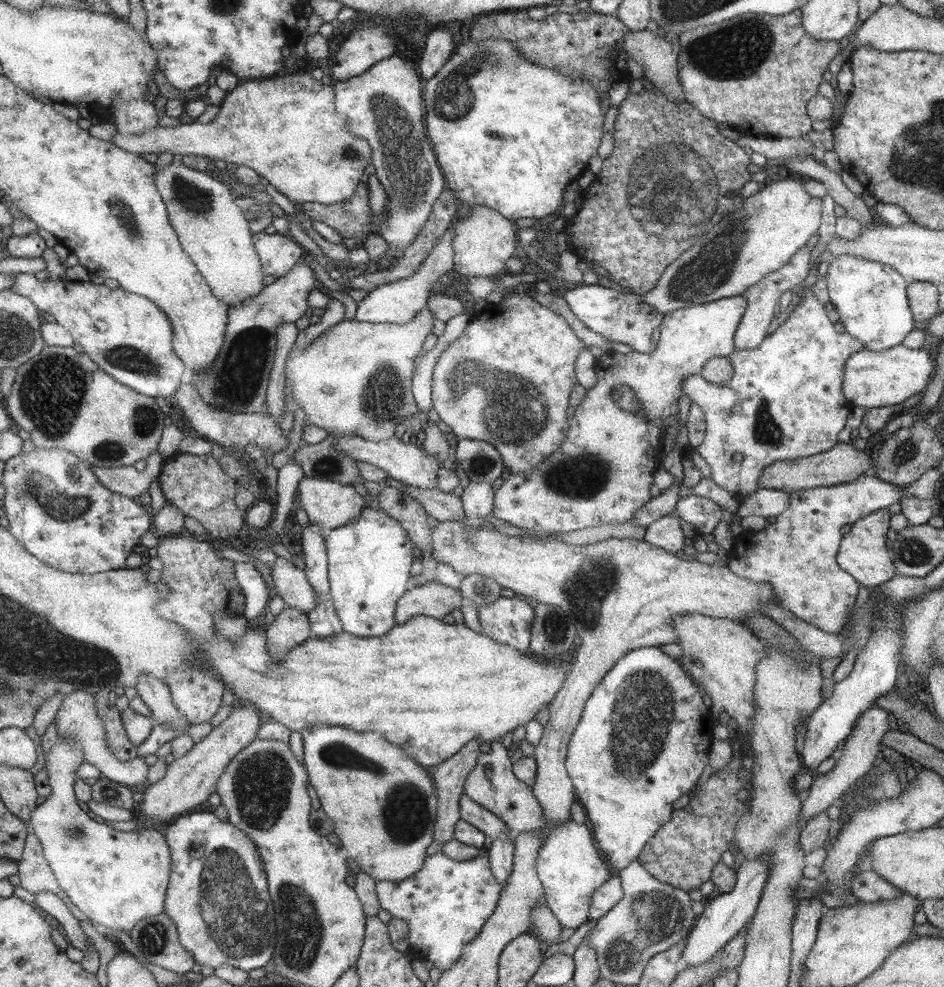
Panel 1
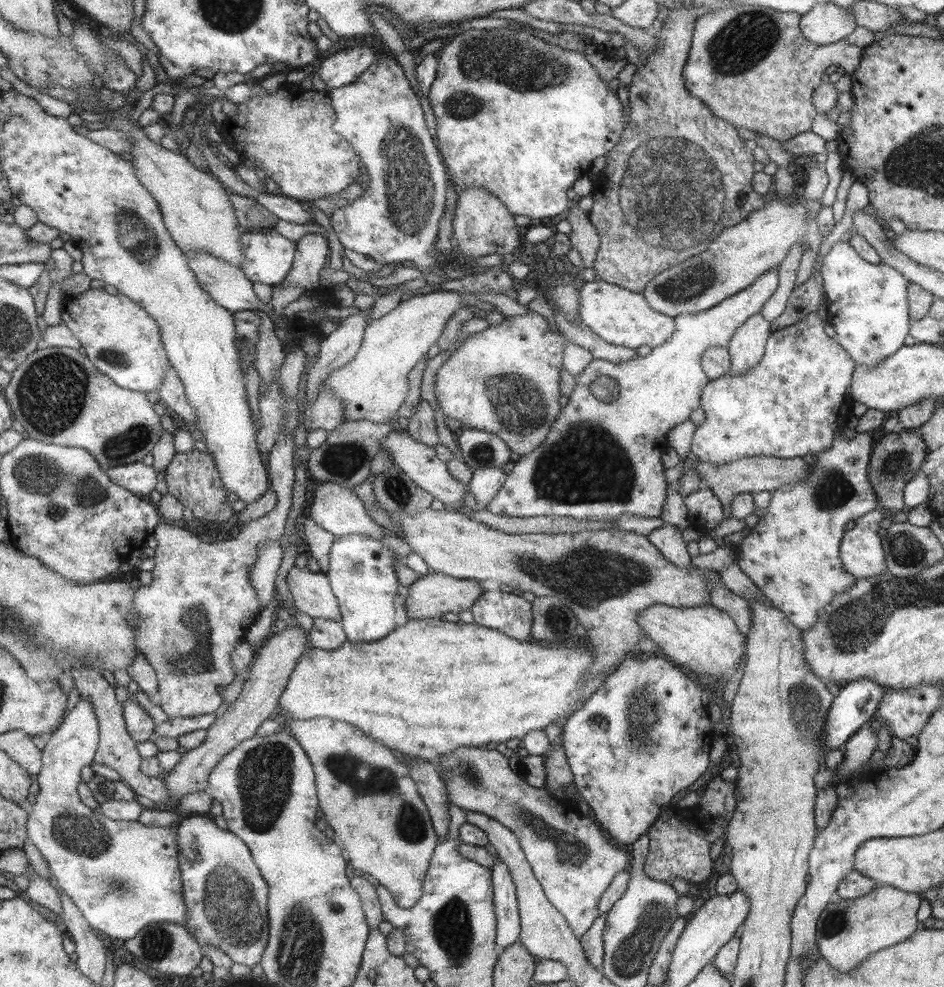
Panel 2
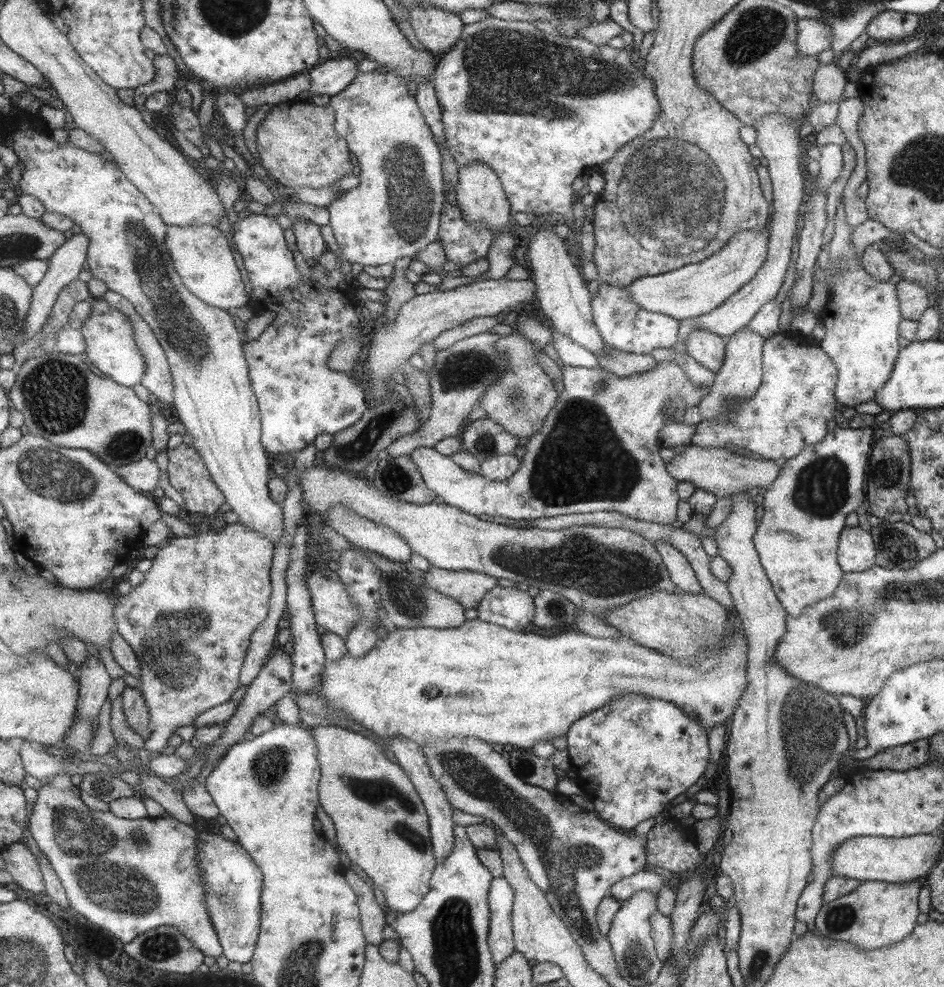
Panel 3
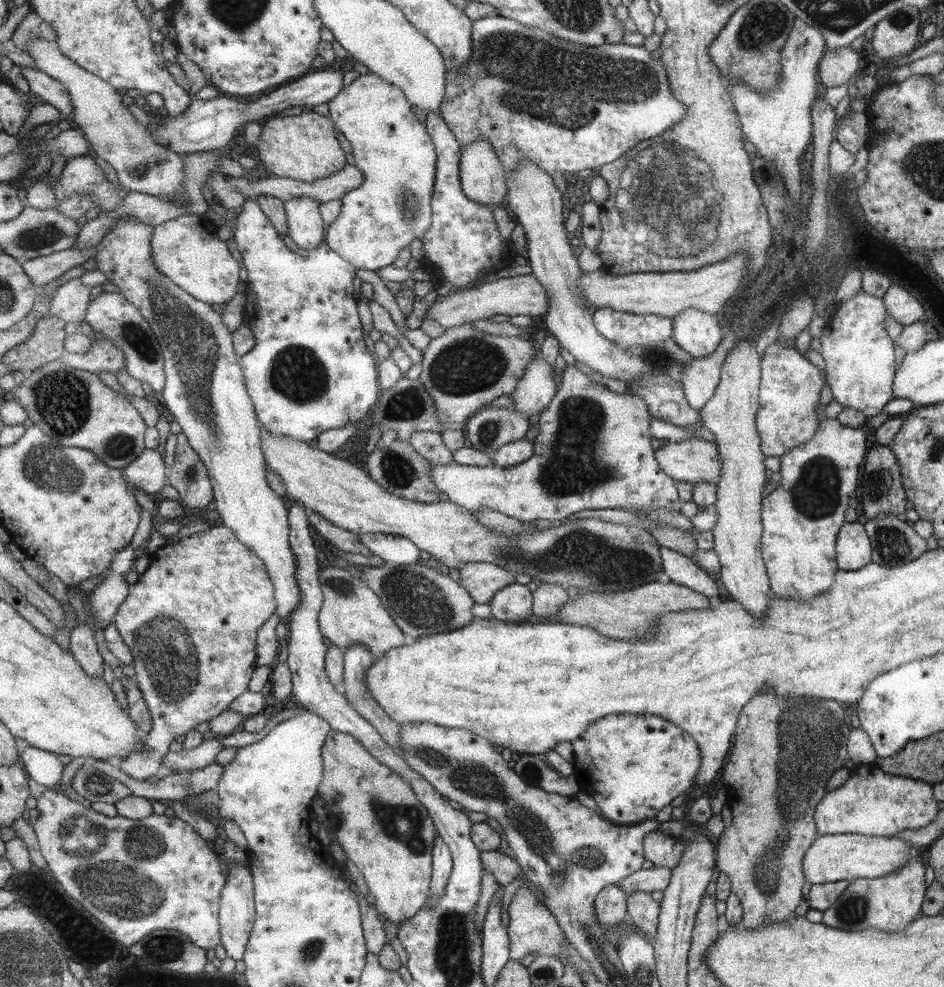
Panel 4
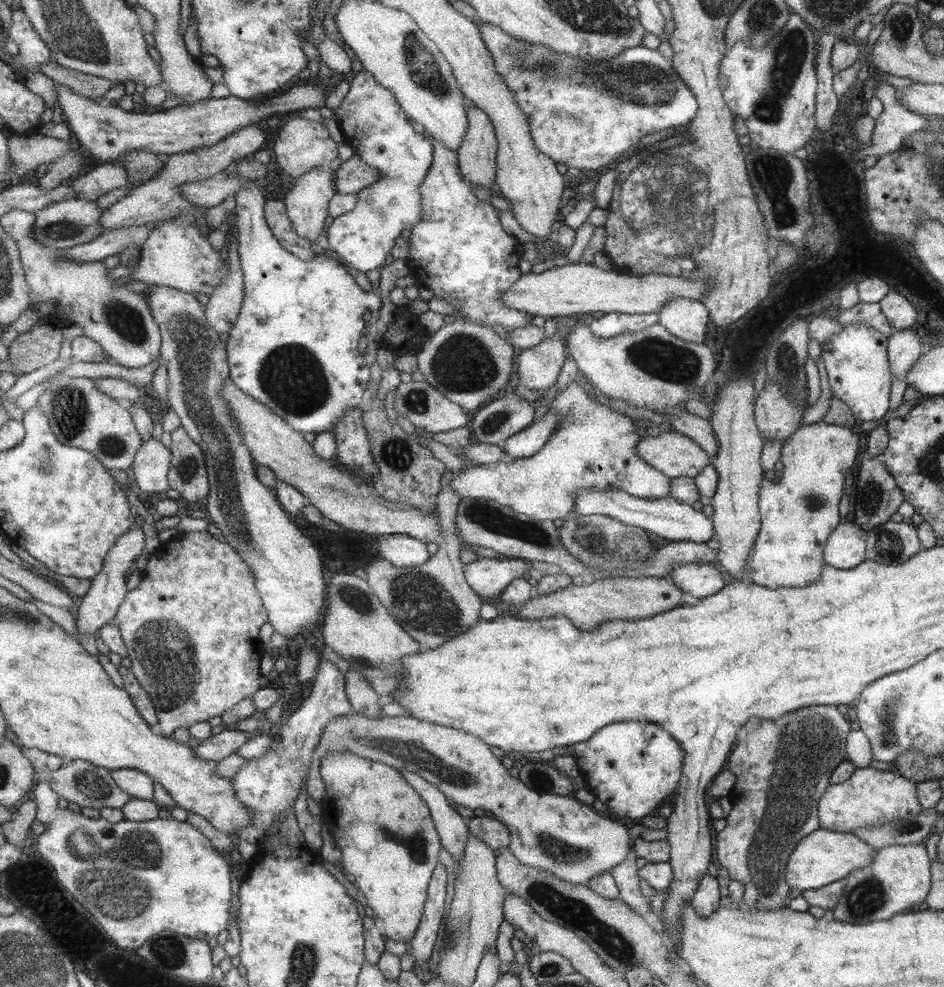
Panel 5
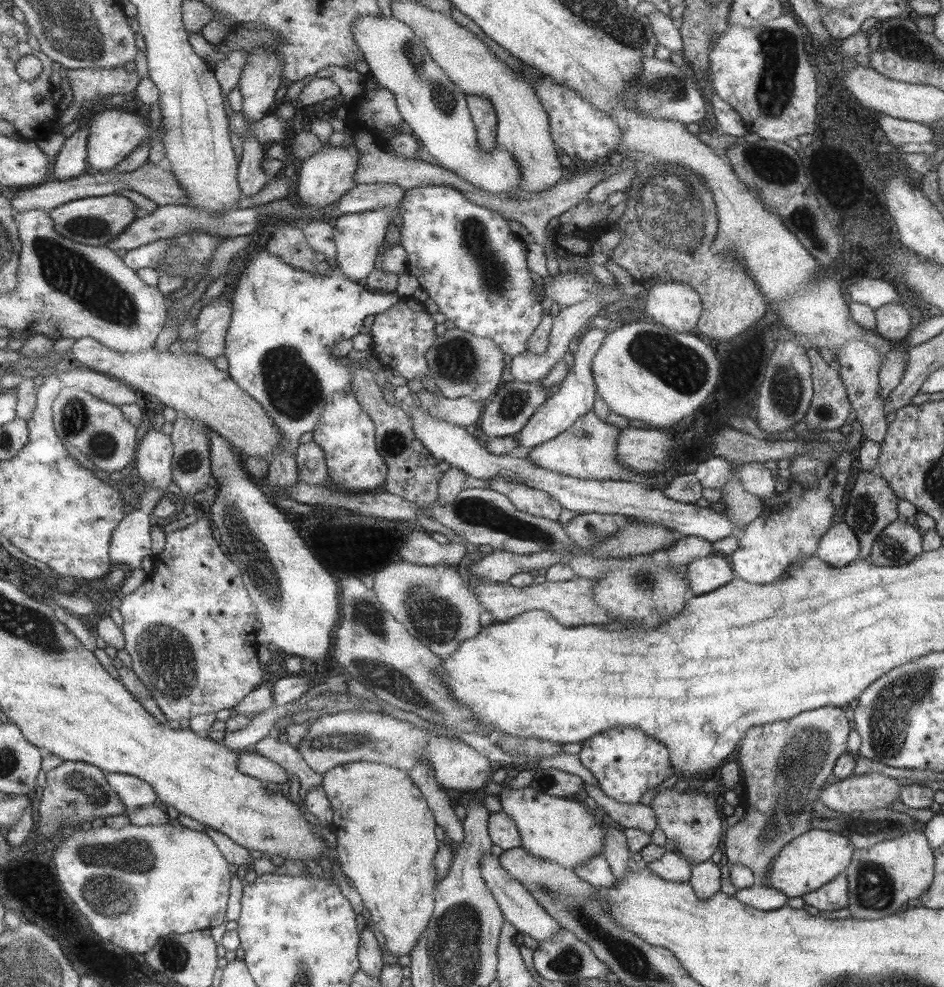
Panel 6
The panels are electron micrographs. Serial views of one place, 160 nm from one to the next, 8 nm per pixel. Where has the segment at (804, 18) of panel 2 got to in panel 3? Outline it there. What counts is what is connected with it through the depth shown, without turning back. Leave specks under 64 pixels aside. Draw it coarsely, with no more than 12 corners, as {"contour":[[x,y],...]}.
{"contour":[[798,19],[796,45],[803,56],[832,44],[832,27]]}

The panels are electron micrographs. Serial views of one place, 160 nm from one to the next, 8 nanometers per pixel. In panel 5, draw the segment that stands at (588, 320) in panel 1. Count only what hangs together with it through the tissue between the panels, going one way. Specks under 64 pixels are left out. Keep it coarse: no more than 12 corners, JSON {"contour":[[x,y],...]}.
{"contour":[[608,313],[588,328],[597,337],[612,340],[658,323],[657,313]]}

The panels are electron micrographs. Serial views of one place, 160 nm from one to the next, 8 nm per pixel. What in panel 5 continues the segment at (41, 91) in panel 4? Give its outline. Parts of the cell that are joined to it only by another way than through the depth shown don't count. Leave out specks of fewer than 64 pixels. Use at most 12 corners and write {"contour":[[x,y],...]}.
{"contour":[[312,80],[263,101],[231,94],[147,114],[56,91],[91,156],[215,146],[263,118],[324,106]]}

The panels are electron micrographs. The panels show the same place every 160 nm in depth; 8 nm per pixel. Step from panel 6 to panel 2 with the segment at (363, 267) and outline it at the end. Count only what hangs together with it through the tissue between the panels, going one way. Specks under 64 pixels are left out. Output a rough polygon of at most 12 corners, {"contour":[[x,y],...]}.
{"contour":[[395,58],[328,92],[369,184],[329,216],[378,262],[432,256],[447,174]]}

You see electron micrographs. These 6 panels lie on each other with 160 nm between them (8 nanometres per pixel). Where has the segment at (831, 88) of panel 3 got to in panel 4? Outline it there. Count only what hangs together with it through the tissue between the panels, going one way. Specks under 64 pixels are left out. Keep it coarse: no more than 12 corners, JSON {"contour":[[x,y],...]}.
{"contour":[[827,48],[820,60],[821,89],[847,84],[858,72],[857,52]]}

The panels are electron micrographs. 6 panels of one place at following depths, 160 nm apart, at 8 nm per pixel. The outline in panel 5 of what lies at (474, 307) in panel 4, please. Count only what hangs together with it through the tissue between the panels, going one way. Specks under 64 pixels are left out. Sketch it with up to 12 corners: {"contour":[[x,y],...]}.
{"contour":[[571,263],[527,269],[505,308],[551,319],[659,313],[705,282]]}

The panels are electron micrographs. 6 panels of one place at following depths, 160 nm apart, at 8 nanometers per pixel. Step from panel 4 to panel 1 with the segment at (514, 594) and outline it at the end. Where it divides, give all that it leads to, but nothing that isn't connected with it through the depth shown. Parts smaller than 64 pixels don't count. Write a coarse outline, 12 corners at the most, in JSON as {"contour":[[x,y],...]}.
{"contour":[[517,597],[477,606],[482,633],[528,650],[535,611]]}

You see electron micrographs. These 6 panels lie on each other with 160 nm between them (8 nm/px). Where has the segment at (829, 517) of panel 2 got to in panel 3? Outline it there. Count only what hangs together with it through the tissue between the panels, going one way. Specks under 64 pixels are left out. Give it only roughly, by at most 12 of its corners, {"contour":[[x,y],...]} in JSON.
{"contour":[[871,427],[780,462],[753,536],[787,616],[843,580]]}

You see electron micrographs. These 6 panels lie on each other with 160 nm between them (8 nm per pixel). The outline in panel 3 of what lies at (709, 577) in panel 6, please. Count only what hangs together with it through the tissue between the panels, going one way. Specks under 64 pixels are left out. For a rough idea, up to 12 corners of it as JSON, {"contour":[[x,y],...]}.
{"contour":[[667,541],[654,542],[680,591],[702,592],[691,564]]}

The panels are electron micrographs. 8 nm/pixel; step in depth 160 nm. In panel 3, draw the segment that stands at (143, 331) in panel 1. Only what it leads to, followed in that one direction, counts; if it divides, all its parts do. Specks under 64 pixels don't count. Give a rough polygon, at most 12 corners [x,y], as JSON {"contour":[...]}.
{"contour":[[103,297],[80,329],[88,358],[129,388],[147,374],[136,330]]}

